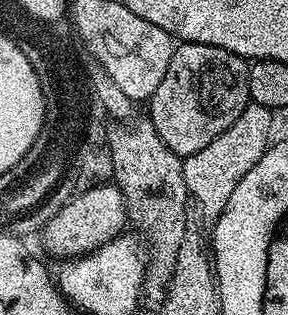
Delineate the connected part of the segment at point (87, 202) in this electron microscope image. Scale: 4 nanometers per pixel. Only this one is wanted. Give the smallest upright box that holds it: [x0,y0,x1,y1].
[40,182,127,262]

